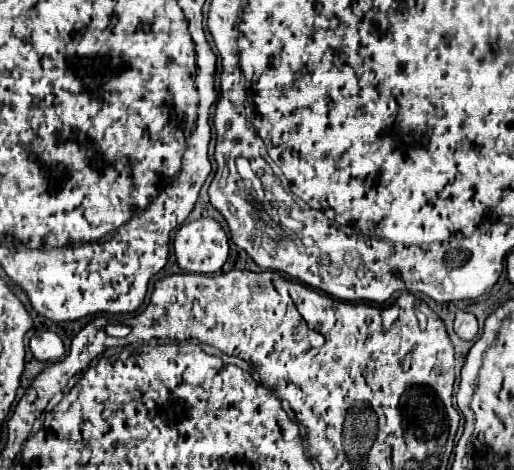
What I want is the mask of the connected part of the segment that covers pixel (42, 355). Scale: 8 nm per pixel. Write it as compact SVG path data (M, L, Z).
M40 330L30 338L30 350L34 358L42 362L54 362L64 356L64 344L58 334L50 330Z

